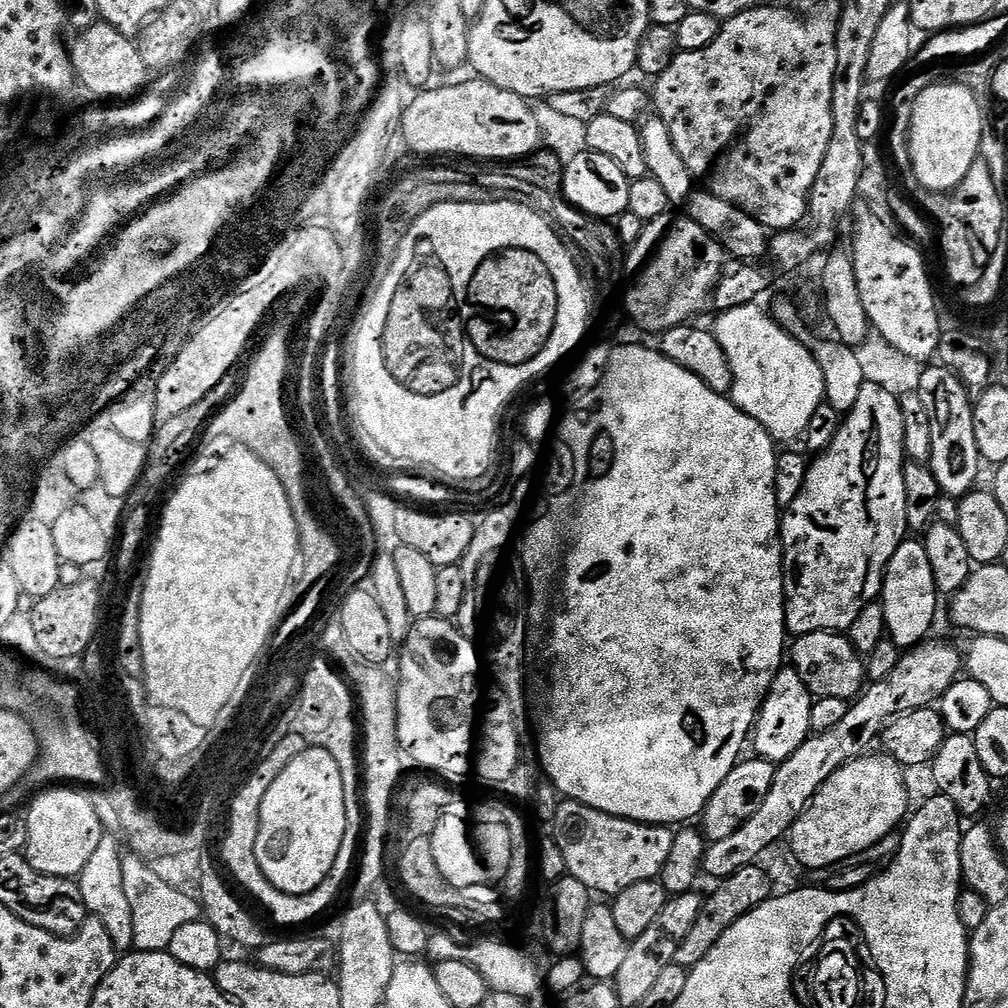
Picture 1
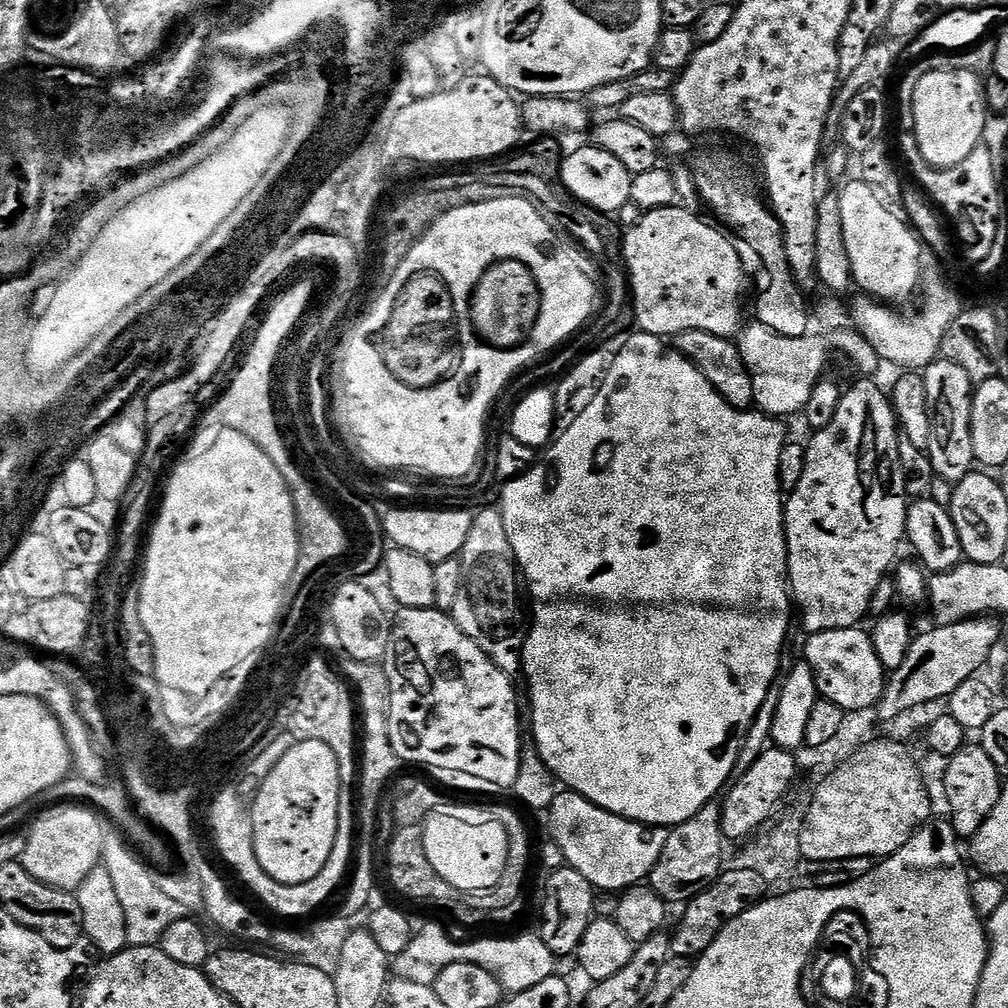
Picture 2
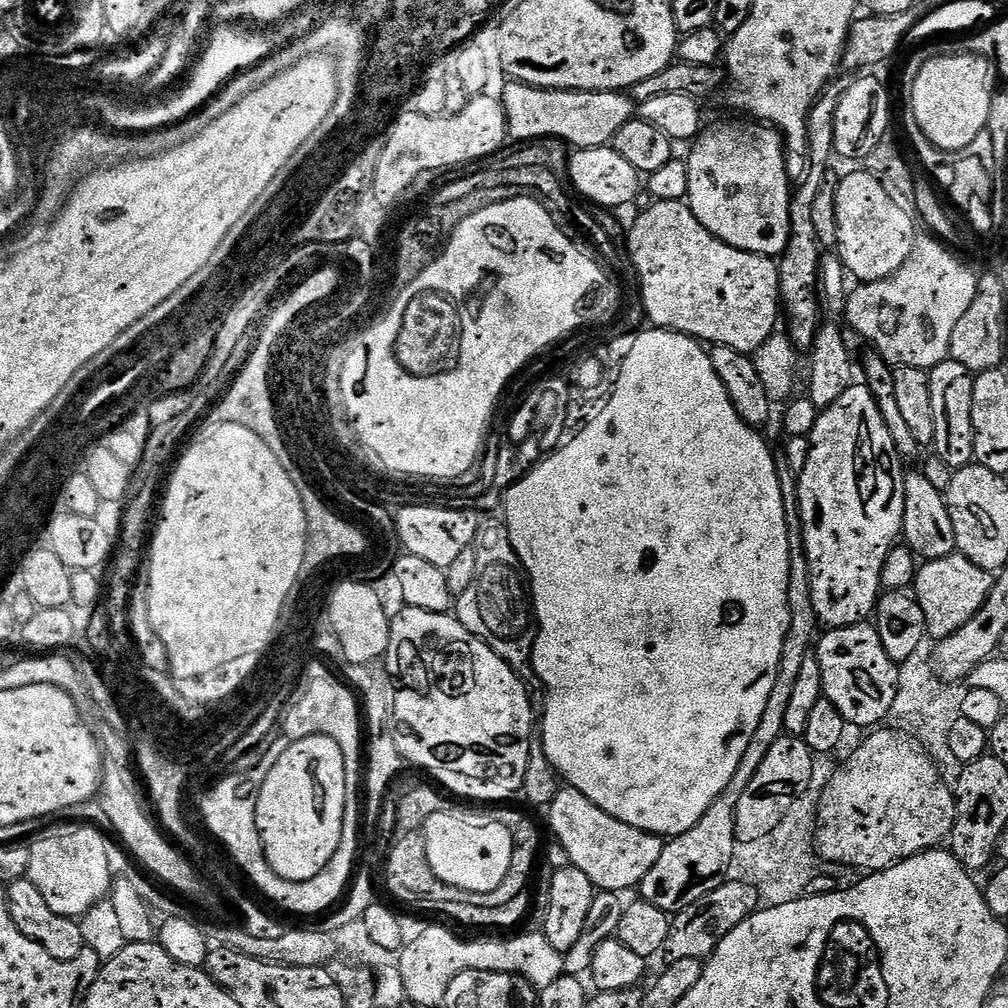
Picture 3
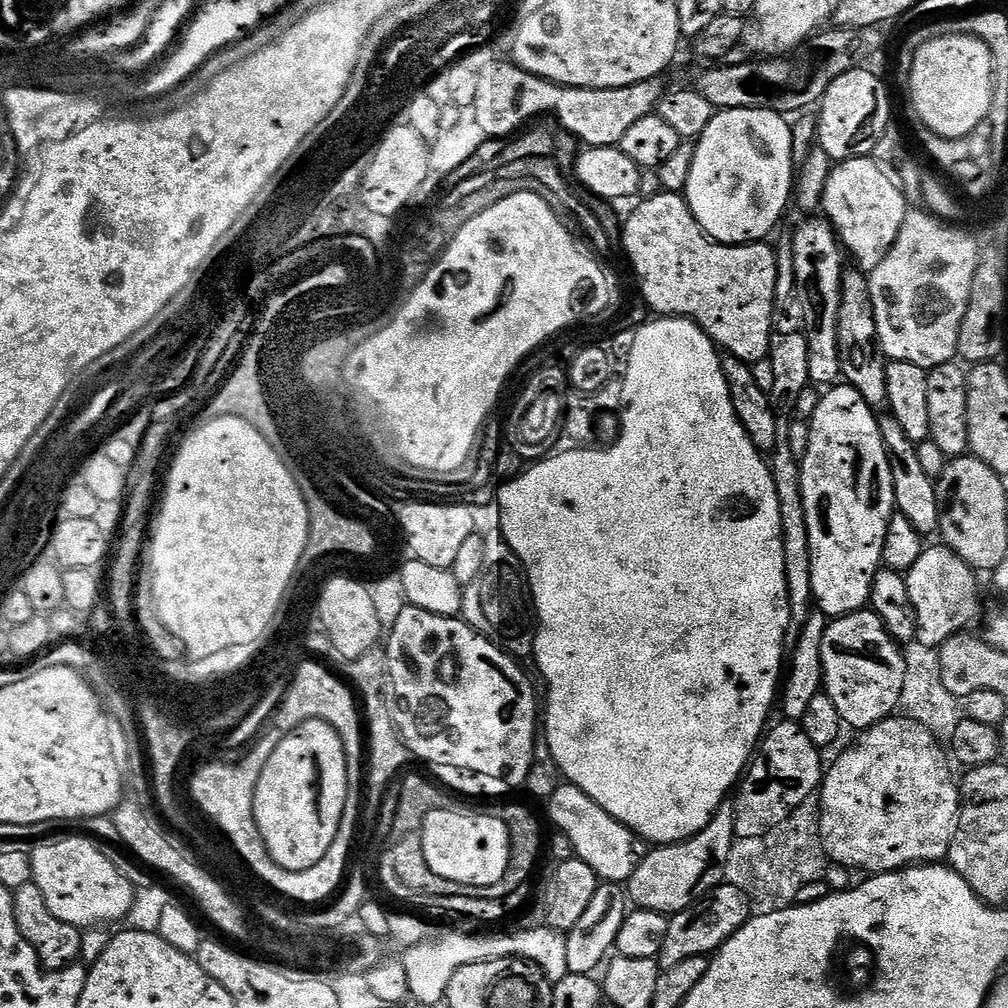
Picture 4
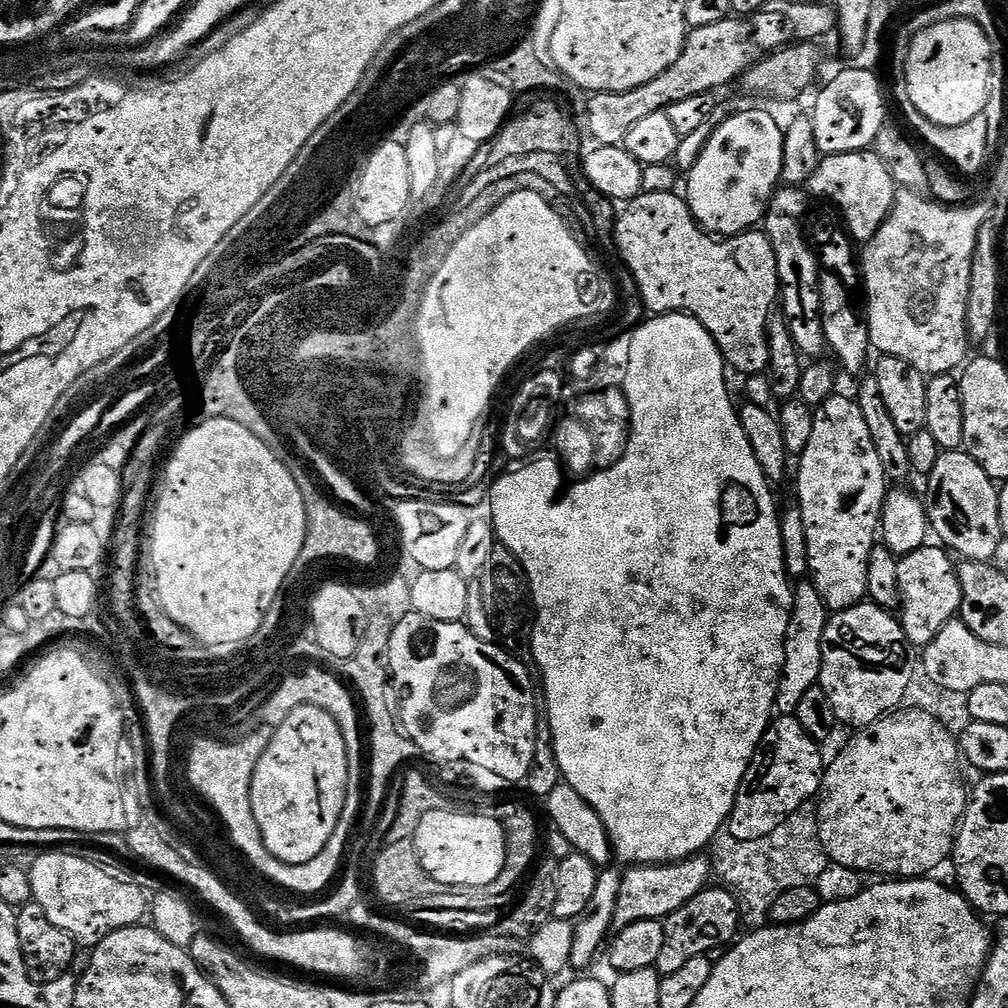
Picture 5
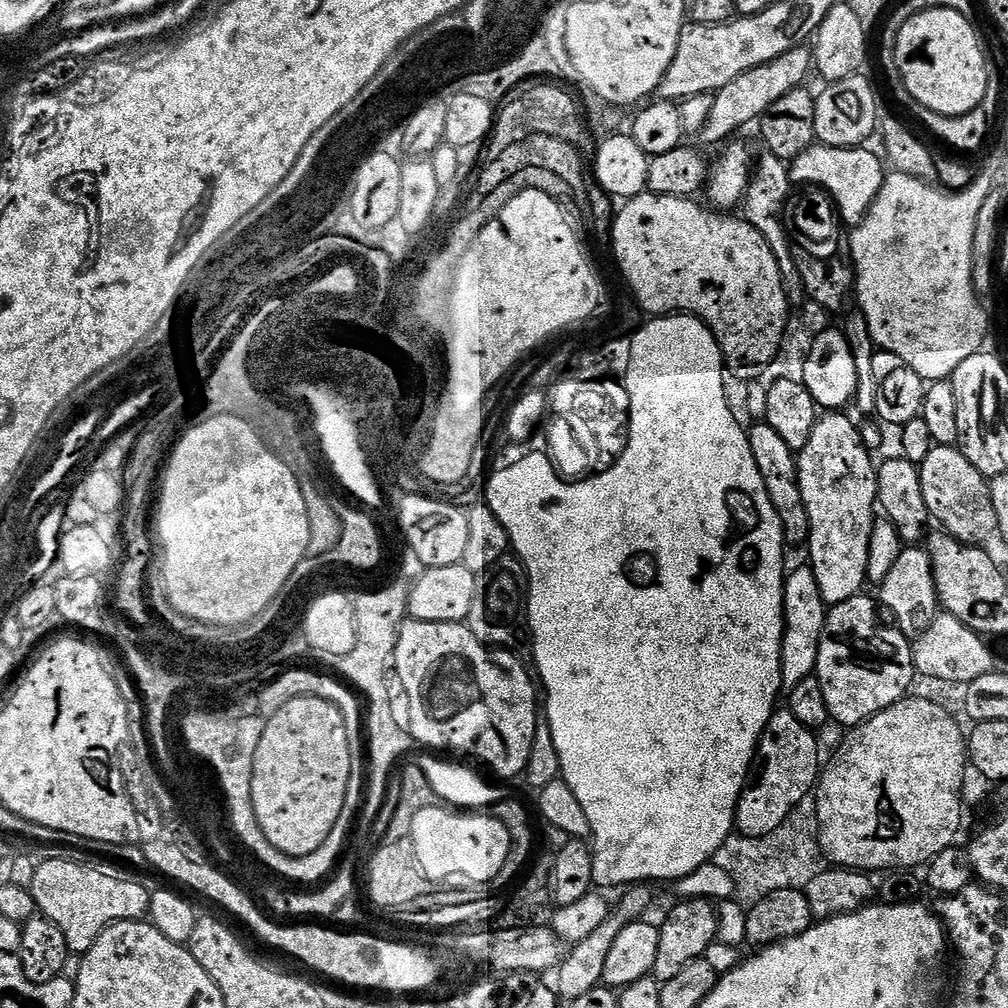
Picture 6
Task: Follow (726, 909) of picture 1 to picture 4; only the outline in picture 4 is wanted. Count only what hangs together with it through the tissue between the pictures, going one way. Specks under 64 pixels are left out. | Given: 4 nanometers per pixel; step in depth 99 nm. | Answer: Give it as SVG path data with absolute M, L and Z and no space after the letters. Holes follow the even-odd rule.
M727 883L710 889L706 895L695 900L689 908L675 913L669 919L666 942L662 942L662 950L658 957L661 969L678 966L678 962L686 962L686 958L715 953L716 949L721 948L749 918L749 899L742 890Z

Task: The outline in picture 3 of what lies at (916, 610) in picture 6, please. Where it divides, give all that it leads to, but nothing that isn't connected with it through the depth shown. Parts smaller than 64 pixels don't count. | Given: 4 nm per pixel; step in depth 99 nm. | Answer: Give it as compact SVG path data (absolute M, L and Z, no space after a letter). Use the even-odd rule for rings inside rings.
M959 554L921 563L916 569L914 595L924 615L927 635L932 638L949 636L954 630L966 626L966 622L970 622L970 618L978 614L993 583L993 573L974 566L974 562Z

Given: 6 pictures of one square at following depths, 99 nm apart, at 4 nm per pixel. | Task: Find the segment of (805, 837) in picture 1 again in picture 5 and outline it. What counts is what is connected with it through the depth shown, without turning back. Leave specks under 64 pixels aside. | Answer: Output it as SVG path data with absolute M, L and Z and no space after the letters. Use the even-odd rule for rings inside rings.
M904 708L897 710L881 720L875 720L872 724L867 724L865 728L859 729L856 736L836 757L831 757L830 763L824 770L824 783L822 791L818 796L817 818L818 834L821 835L822 846L825 854L831 863L838 866L849 867L861 874L868 872L881 872L884 878L924 878L932 872L940 863L947 861L952 855L952 845L956 839L956 834L961 820L964 818L964 810L968 807L969 789L964 789L964 780L960 777L960 764L962 768L962 757L957 737L938 718L926 714L922 710Z

